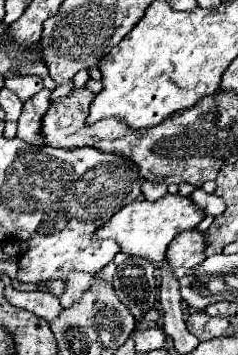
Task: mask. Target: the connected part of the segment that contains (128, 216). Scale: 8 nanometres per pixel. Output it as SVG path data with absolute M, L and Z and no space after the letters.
M165 195L157 201L133 201L125 205L121 211L117 211L103 227L99 227L93 235L93 239L115 239L123 253L131 257L143 257L153 263L161 263L165 259L167 245L183 231L195 229L203 221L205 213L197 209L191 199L181 195Z

